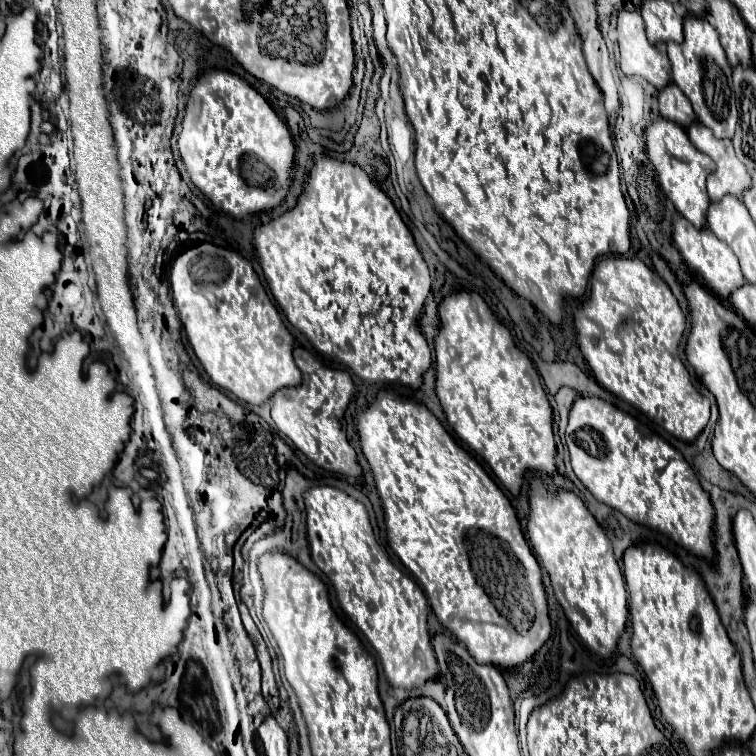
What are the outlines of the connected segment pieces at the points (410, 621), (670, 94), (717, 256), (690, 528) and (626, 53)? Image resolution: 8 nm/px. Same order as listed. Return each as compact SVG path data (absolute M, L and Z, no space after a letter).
M311 487L305 493L307 535L315 565L331 579L339 603L377 651L391 685L421 687L437 673L427 631L427 597L413 579L397 571L373 535L365 505L335 487Z
M669 83L661 93L659 93L659 113L665 119L671 119L673 123L679 123L687 127L689 123L695 121L695 111L687 99L685 93L675 83Z
M677 217L673 223L673 241L683 255L683 261L691 269L693 275L697 275L719 299L727 299L733 289L741 287L745 283L745 277L741 275L739 261L733 255L731 247L715 237L715 233L709 227L695 229L685 217Z
M577 397L569 413L569 425L565 431L567 447L571 453L571 467L579 481L593 493L593 497L617 511L635 523L647 525L667 535L675 535L675 543L699 557L713 557L713 507L709 495L703 491L697 475L669 443L659 437L647 437L639 431L639 423L617 409L615 405L599 397Z
M619 11L617 17L621 71L639 75L657 89L663 89L671 79L671 65L665 43L649 43L643 29L643 19L637 11Z

